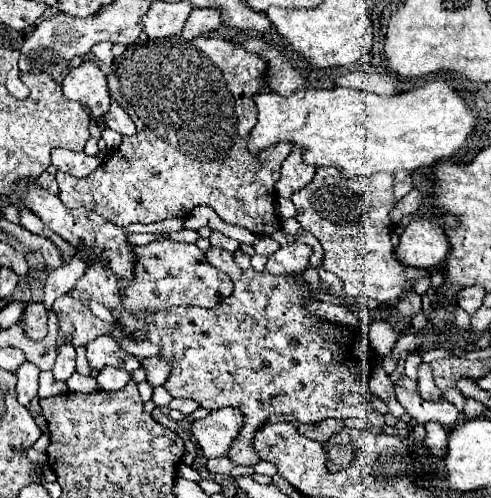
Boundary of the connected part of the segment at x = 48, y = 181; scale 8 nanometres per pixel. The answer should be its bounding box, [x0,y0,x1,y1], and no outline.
[36,166,58,194]

